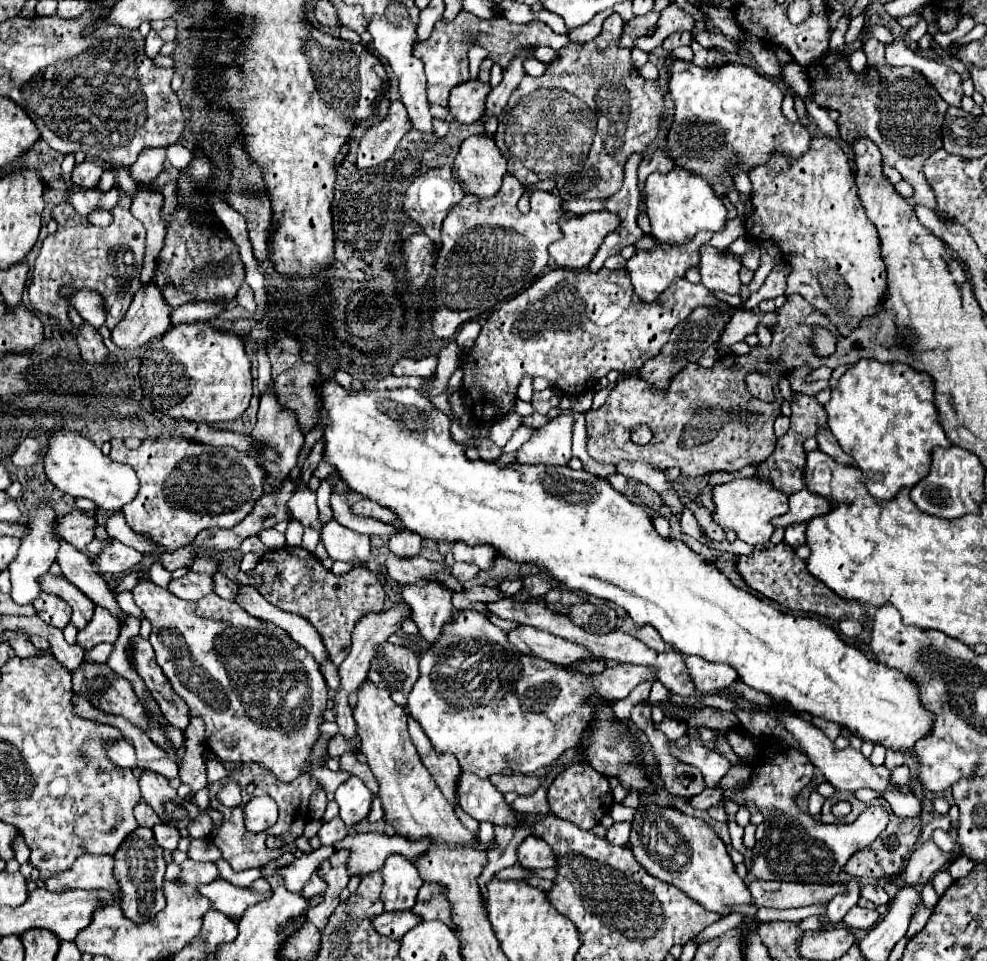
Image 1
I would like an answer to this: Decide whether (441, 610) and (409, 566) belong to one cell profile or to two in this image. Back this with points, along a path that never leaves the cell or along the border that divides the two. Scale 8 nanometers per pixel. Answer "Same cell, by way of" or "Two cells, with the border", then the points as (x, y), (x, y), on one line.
Two cells, with the border (403, 584), (416, 583), (421, 579), (434, 579), (438, 582), (441, 582), (446, 588), (449, 588), (452, 592)

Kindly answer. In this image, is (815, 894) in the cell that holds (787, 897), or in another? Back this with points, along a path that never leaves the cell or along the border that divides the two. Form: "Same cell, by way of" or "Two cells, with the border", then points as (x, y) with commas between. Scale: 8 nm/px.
Same cell, by way of (803, 896)

